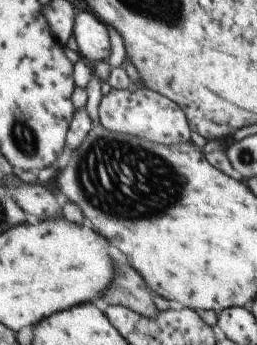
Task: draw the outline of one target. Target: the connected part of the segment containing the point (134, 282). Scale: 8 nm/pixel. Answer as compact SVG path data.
M119 256L115 260L115 266L117 276L101 300L108 306L123 305L135 309L143 316L152 318L159 316L162 310L157 308L153 298L155 292L148 282L145 282L145 278L133 268L132 264Z

